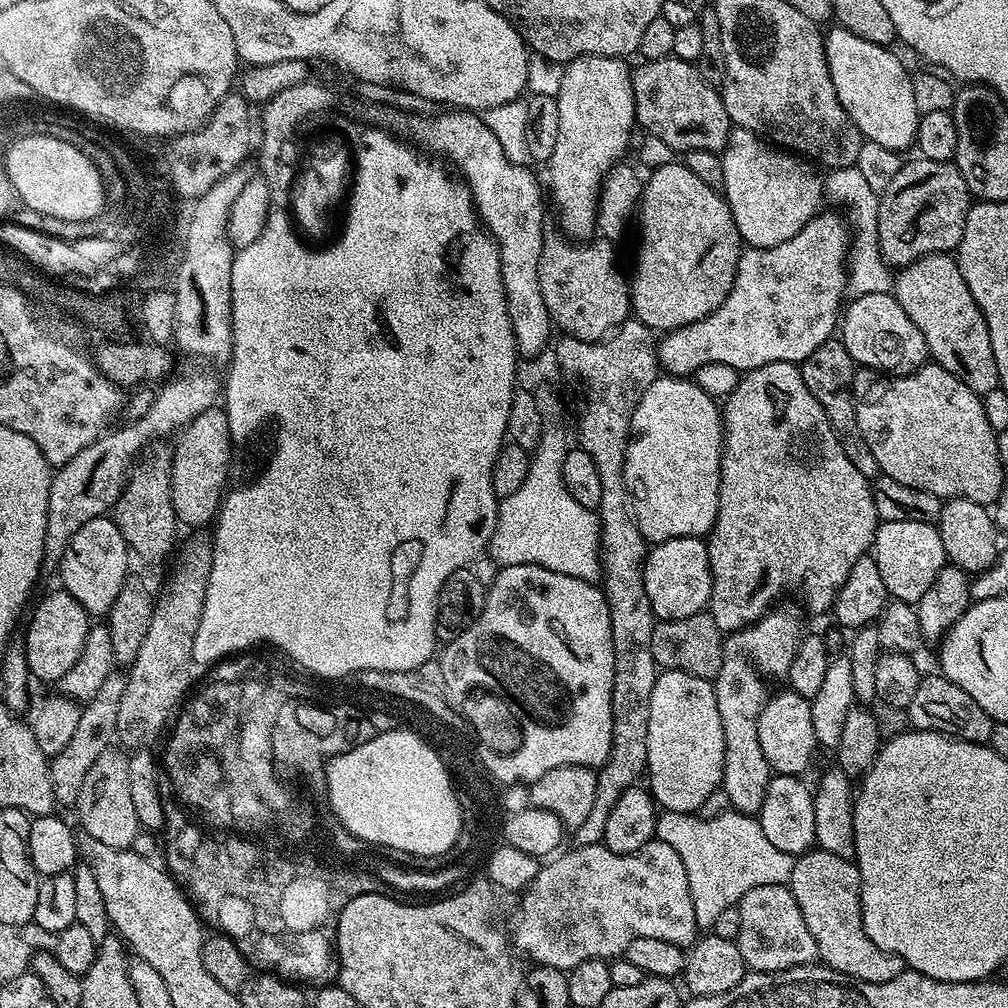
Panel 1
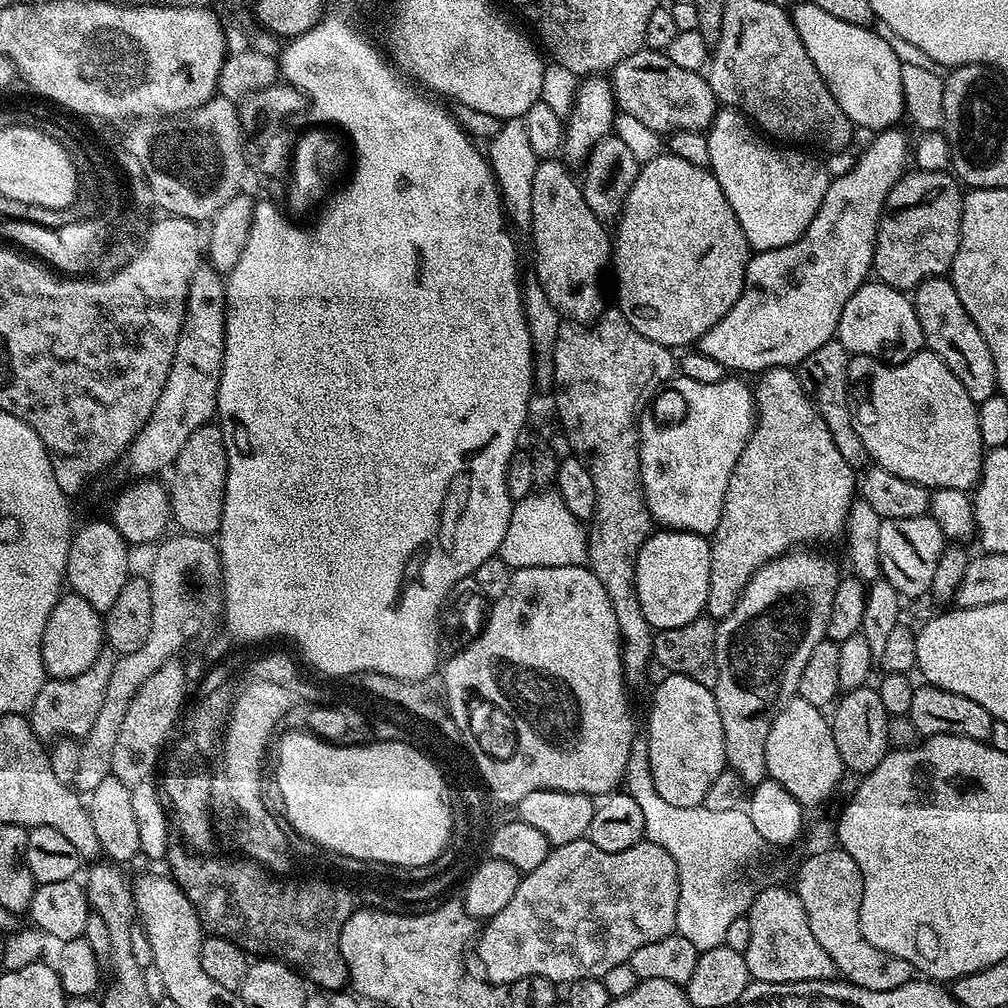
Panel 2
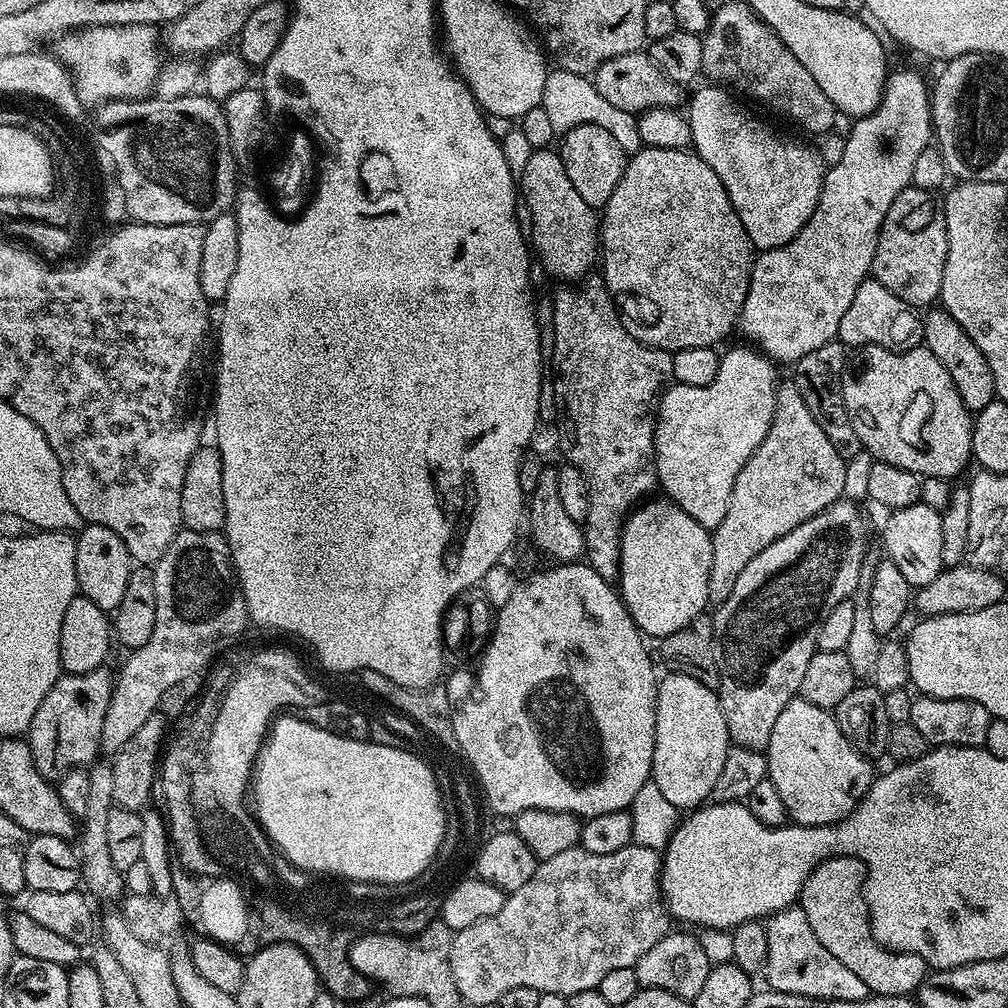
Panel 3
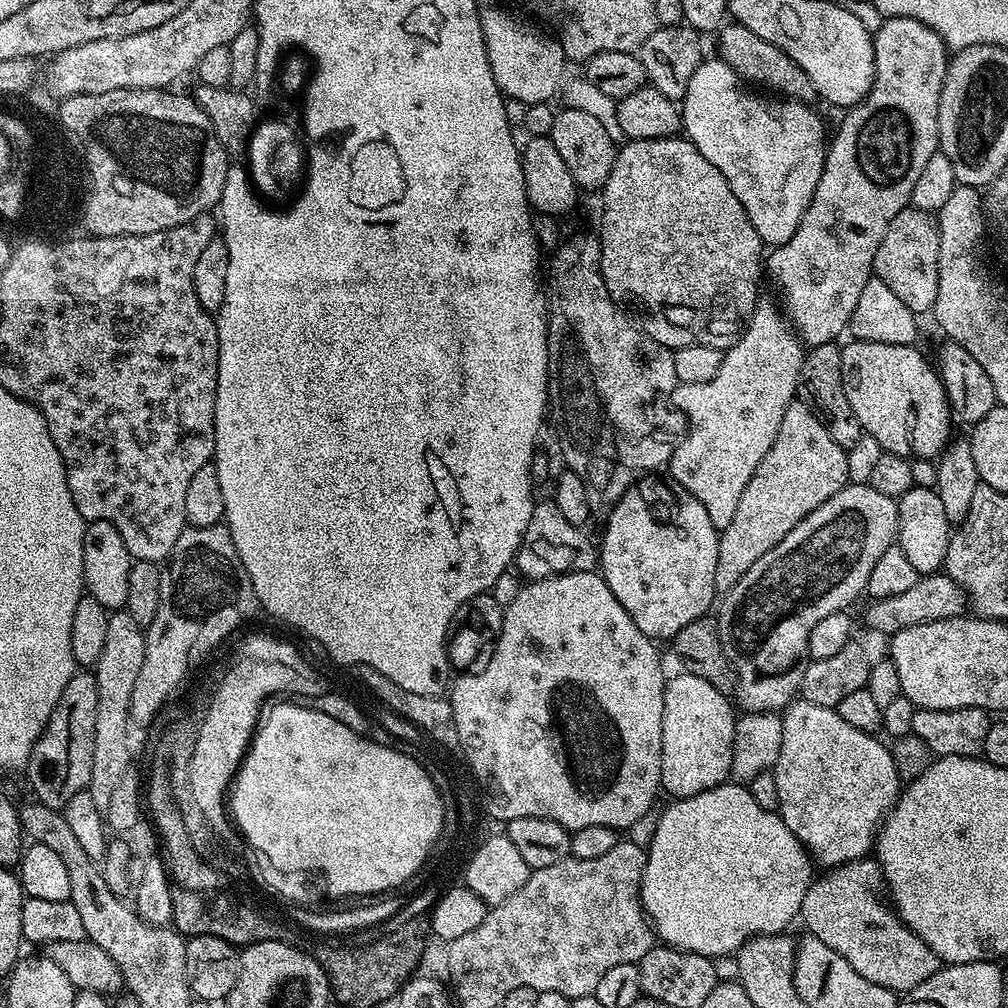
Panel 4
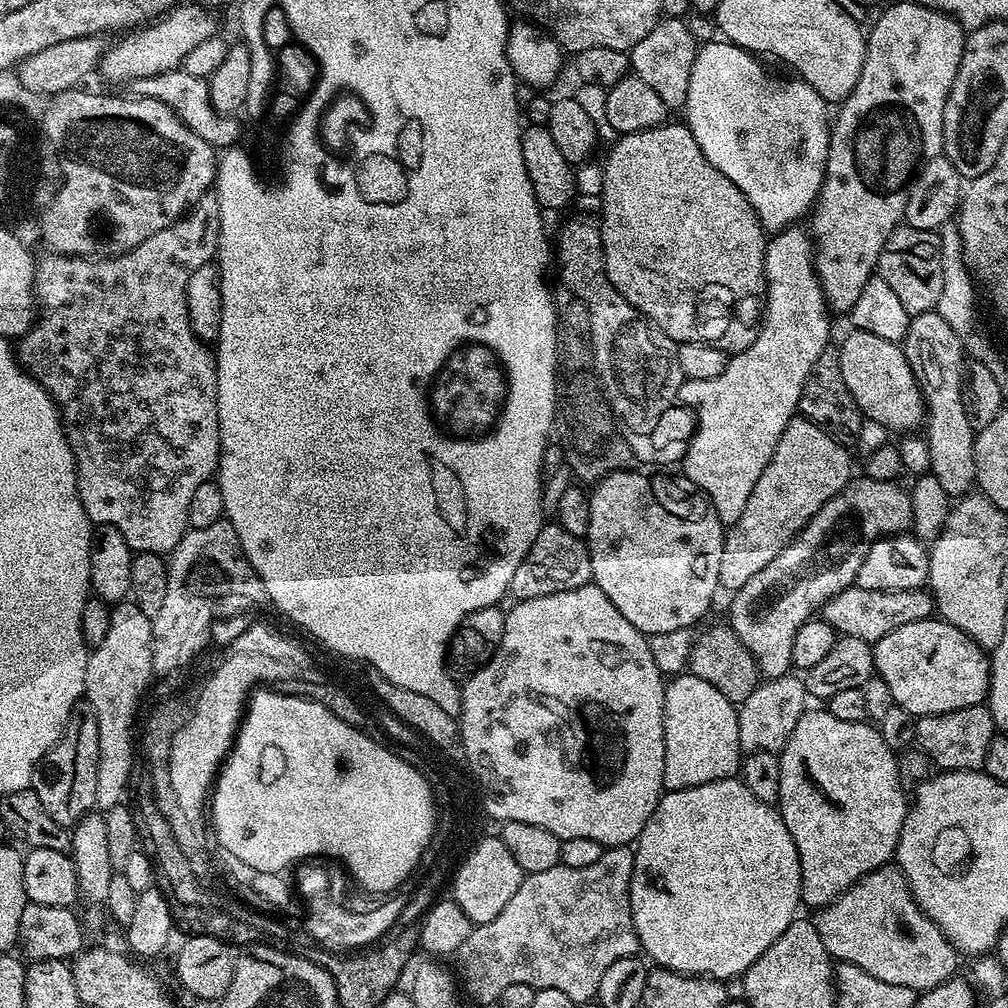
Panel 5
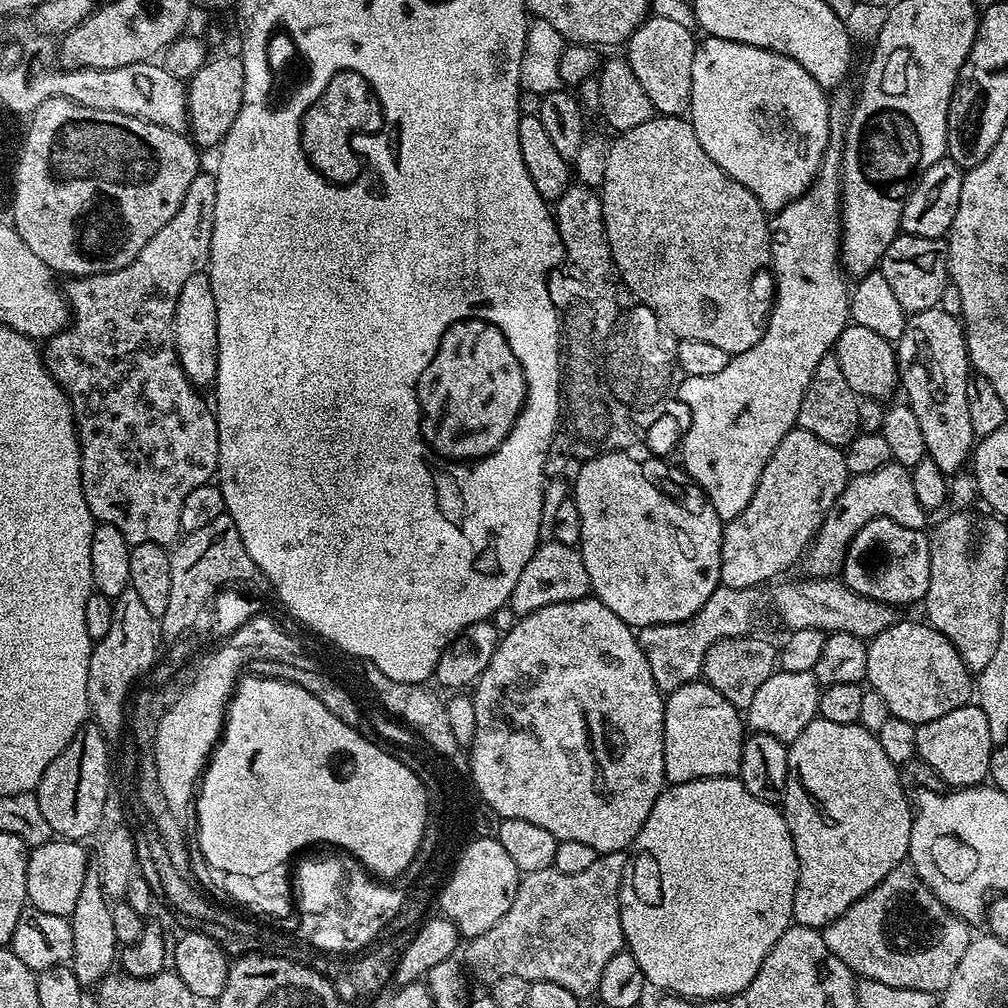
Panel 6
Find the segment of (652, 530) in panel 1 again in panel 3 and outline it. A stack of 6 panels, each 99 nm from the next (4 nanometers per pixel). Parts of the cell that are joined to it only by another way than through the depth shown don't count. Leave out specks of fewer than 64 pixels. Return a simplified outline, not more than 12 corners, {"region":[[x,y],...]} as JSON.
{"region":[[723,353],[654,412],[656,479],[703,528],[776,413],[777,365]]}

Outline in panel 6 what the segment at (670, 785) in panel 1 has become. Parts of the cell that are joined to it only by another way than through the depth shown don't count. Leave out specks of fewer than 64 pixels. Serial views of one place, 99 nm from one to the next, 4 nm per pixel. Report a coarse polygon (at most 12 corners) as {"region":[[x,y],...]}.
{"region":[[709,684],[664,701],[672,784],[735,777],[746,728]]}

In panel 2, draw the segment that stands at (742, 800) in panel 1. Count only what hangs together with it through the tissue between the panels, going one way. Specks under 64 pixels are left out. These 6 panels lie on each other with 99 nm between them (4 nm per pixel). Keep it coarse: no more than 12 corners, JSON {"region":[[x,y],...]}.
{"region":[[763,564],[716,626],[724,758],[769,779],[766,738],[828,635],[842,571]]}

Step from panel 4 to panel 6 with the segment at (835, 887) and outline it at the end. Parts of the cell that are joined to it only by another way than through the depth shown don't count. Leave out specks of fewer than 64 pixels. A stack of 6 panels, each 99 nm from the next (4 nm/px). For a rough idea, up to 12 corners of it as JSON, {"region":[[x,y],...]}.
{"region":[[910,866],[822,930],[857,977],[939,994],[974,939]]}

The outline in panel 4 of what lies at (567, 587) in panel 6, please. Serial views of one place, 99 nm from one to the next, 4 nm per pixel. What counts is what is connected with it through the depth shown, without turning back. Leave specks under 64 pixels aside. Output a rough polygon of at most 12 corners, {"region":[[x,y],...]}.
{"region":[[551,499],[516,551],[528,582],[593,571],[598,548]]}

